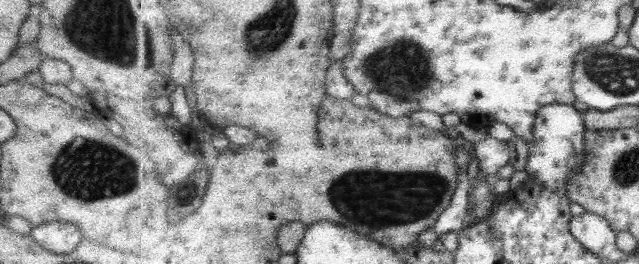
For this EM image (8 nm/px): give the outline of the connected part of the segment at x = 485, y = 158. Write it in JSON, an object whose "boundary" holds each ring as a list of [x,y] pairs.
{"boundary":[[[488,135],[482,141],[474,144],[476,155],[476,168],[489,179],[495,180],[498,171],[510,163],[510,149],[507,143]]]}

